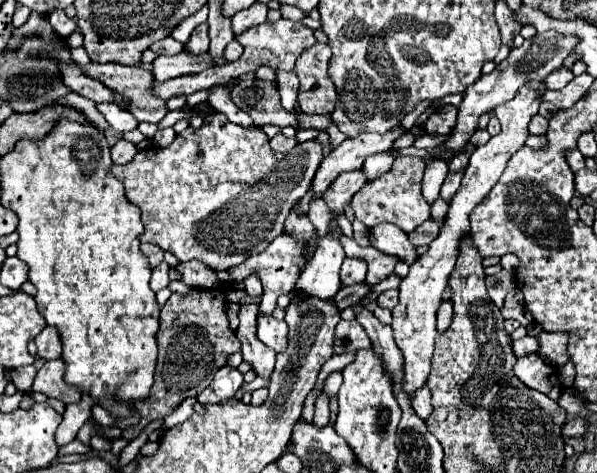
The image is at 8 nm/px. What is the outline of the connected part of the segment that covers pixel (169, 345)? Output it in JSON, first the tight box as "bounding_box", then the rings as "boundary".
{"bounding_box":[124,282,242,442],"boundary":[[[220,282],[216,288],[192,288],[188,294],[172,294],[168,302],[162,306],[160,314],[160,330],[158,330],[158,364],[154,372],[152,394],[142,406],[138,406],[138,414],[142,416],[138,426],[124,430],[124,438],[130,442],[138,438],[138,434],[156,418],[164,418],[174,408],[190,396],[198,396],[208,388],[214,374],[226,366],[228,358],[240,352],[242,344],[238,342],[236,332],[228,324],[226,306],[228,292],[234,290],[232,282]]]}

